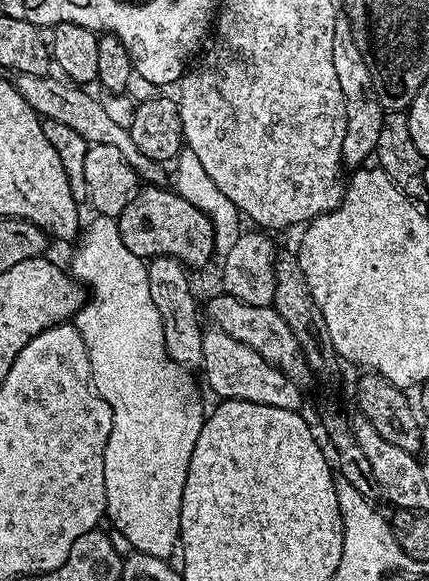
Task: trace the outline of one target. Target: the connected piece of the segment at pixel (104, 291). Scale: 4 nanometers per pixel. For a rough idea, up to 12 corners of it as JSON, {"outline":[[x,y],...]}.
{"outline":[[96,217],[74,322],[112,410],[106,519],[171,560],[206,407],[145,260]]}

